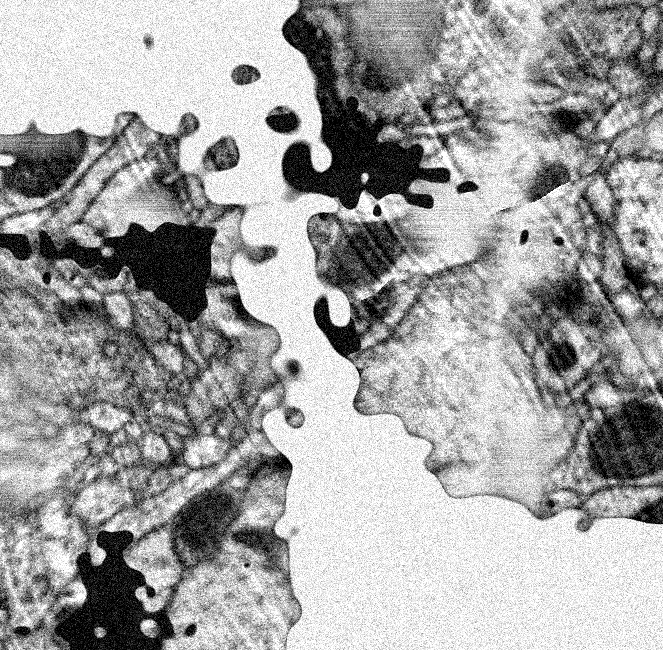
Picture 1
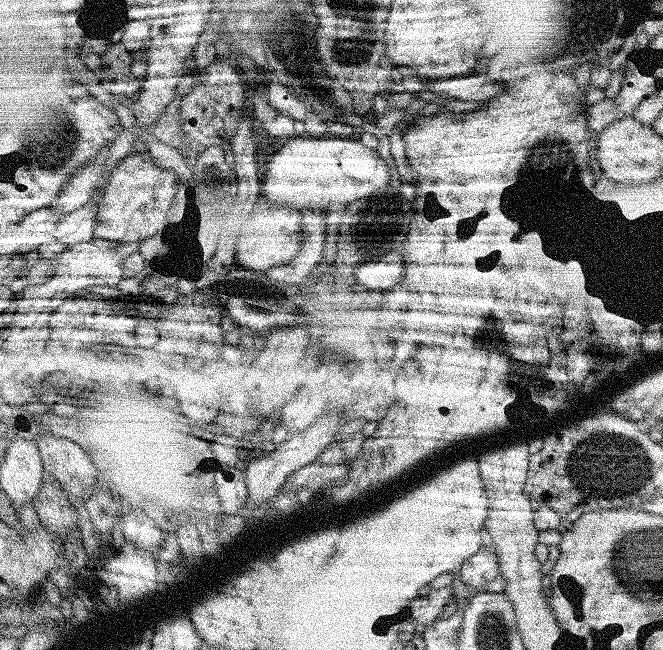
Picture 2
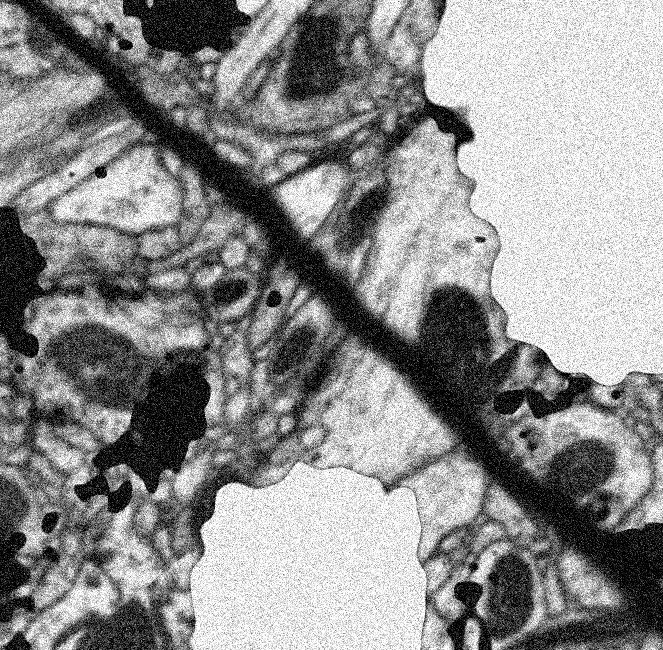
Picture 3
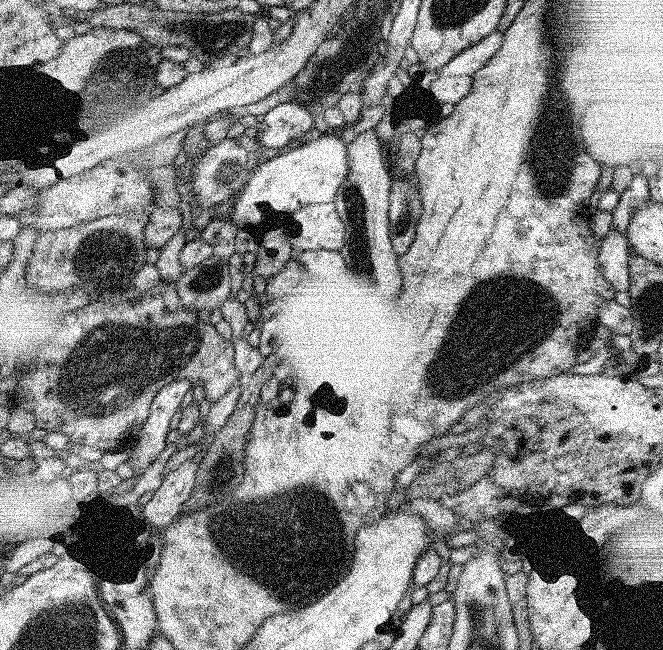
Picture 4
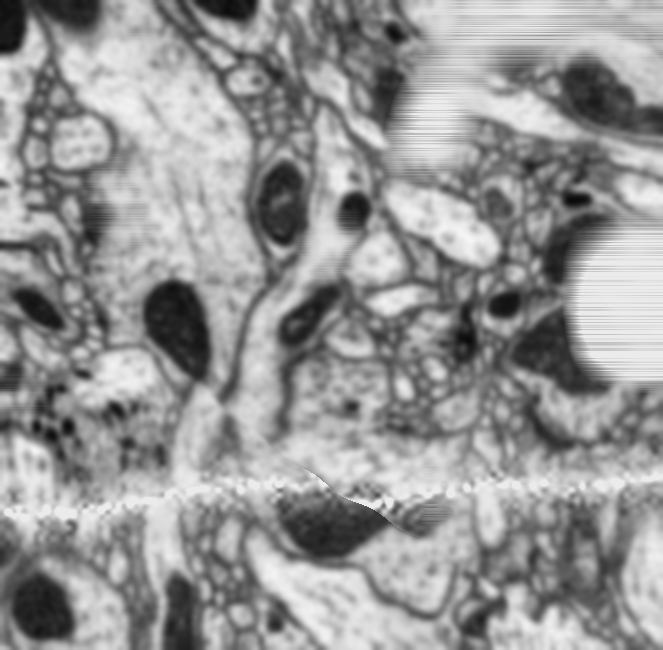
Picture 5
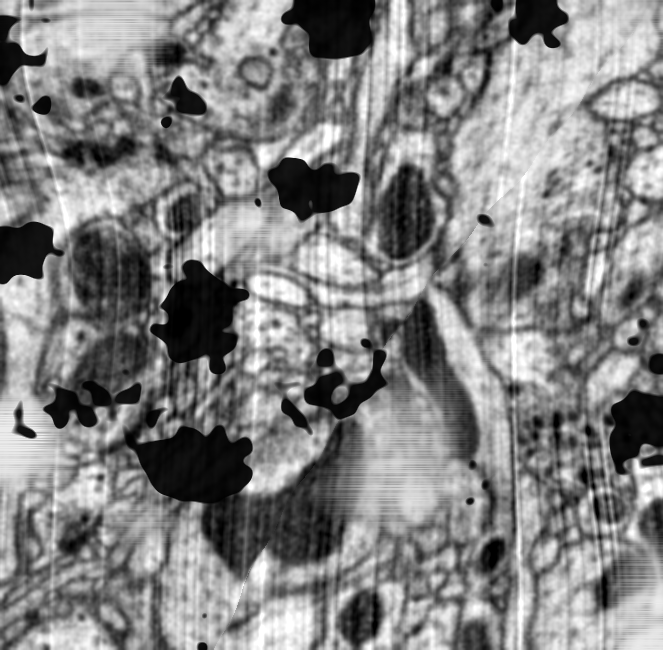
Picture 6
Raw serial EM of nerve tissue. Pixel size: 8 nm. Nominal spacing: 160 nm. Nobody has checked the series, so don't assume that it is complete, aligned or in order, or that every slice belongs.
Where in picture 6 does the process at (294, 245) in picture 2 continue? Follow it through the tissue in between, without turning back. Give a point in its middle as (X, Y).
(326, 260)

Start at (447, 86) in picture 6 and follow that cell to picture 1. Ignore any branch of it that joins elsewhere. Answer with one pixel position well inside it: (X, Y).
(533, 91)

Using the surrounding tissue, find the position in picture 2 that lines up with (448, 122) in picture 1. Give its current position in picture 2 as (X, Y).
(418, 98)

